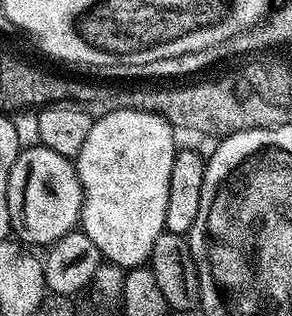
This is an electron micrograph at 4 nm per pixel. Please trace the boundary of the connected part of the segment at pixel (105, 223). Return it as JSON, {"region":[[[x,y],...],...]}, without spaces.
{"region":[[[135,106],[120,107],[116,111],[108,111],[93,122],[90,134],[86,137],[86,142],[83,143],[82,149],[77,153],[74,160],[80,184],[84,190],[84,209],[80,213],[82,229],[88,234],[90,241],[94,241],[94,245],[98,245],[101,256],[107,262],[109,259],[110,262],[117,263],[120,269],[131,269],[147,264],[152,258],[154,241],[158,241],[158,237],[165,231],[166,197],[170,197],[170,173],[172,172],[172,166],[176,160],[176,152],[178,150],[178,144],[176,144],[176,139],[172,134],[174,134],[172,124],[164,120],[162,116],[155,115],[152,111],[137,109]]]}

